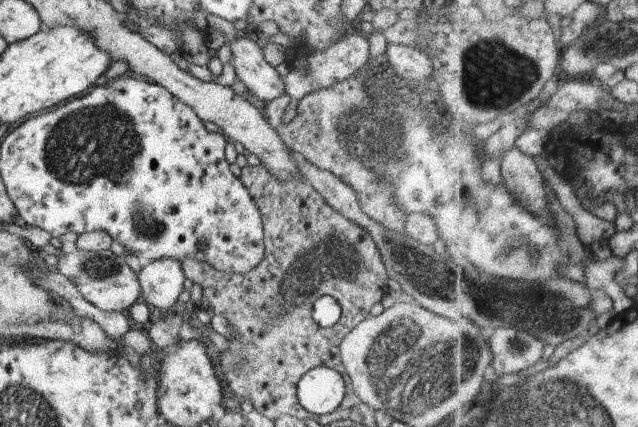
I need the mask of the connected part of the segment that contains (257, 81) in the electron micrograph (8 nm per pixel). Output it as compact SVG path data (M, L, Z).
M234 38L229 42L230 63L236 79L240 80L249 94L258 101L272 101L284 95L281 75L264 59L261 43L249 38Z

